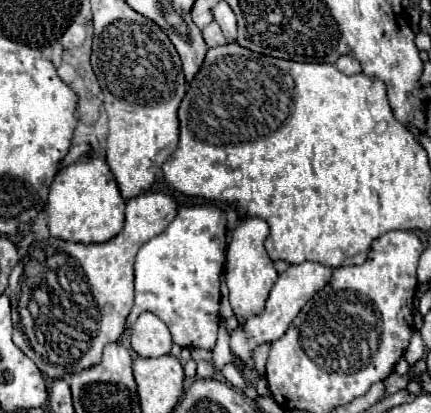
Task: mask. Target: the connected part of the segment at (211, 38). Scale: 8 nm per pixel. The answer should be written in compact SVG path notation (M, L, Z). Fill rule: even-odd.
M212 21L208 27L202 29L202 35L204 35L204 41L208 43L208 47L218 47L218 45L226 45L226 37L222 35L220 27L216 21Z

